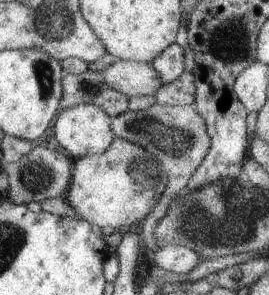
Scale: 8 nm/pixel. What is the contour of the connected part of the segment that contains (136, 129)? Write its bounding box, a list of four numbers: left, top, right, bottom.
[111,103,211,230]

